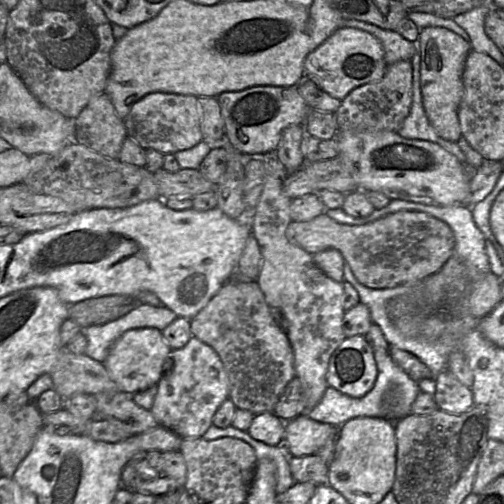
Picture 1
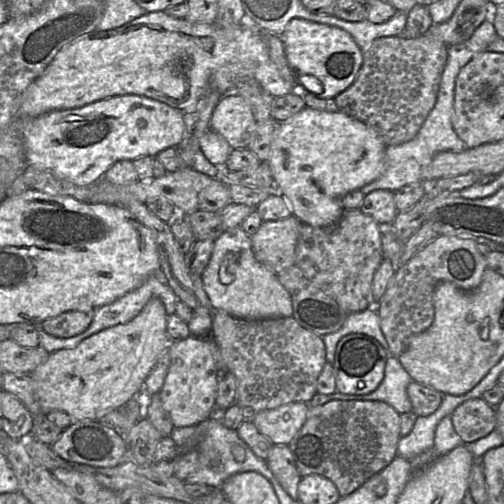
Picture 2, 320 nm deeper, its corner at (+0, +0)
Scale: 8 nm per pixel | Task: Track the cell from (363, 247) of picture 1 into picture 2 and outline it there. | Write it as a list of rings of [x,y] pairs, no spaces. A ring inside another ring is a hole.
[[[295,216],[263,221],[251,236],[256,259],[276,275],[295,264],[295,252],[302,223]]]

